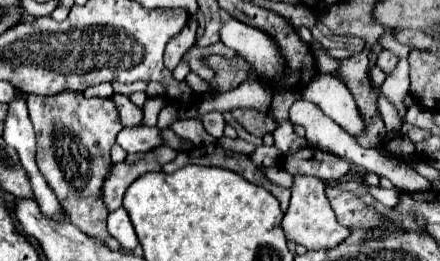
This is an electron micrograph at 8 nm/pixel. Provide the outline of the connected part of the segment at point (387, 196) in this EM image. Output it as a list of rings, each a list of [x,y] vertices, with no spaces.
[[[367,185],[366,188],[369,194],[388,208],[395,207],[399,201],[400,191],[396,188],[383,189],[369,185]]]

